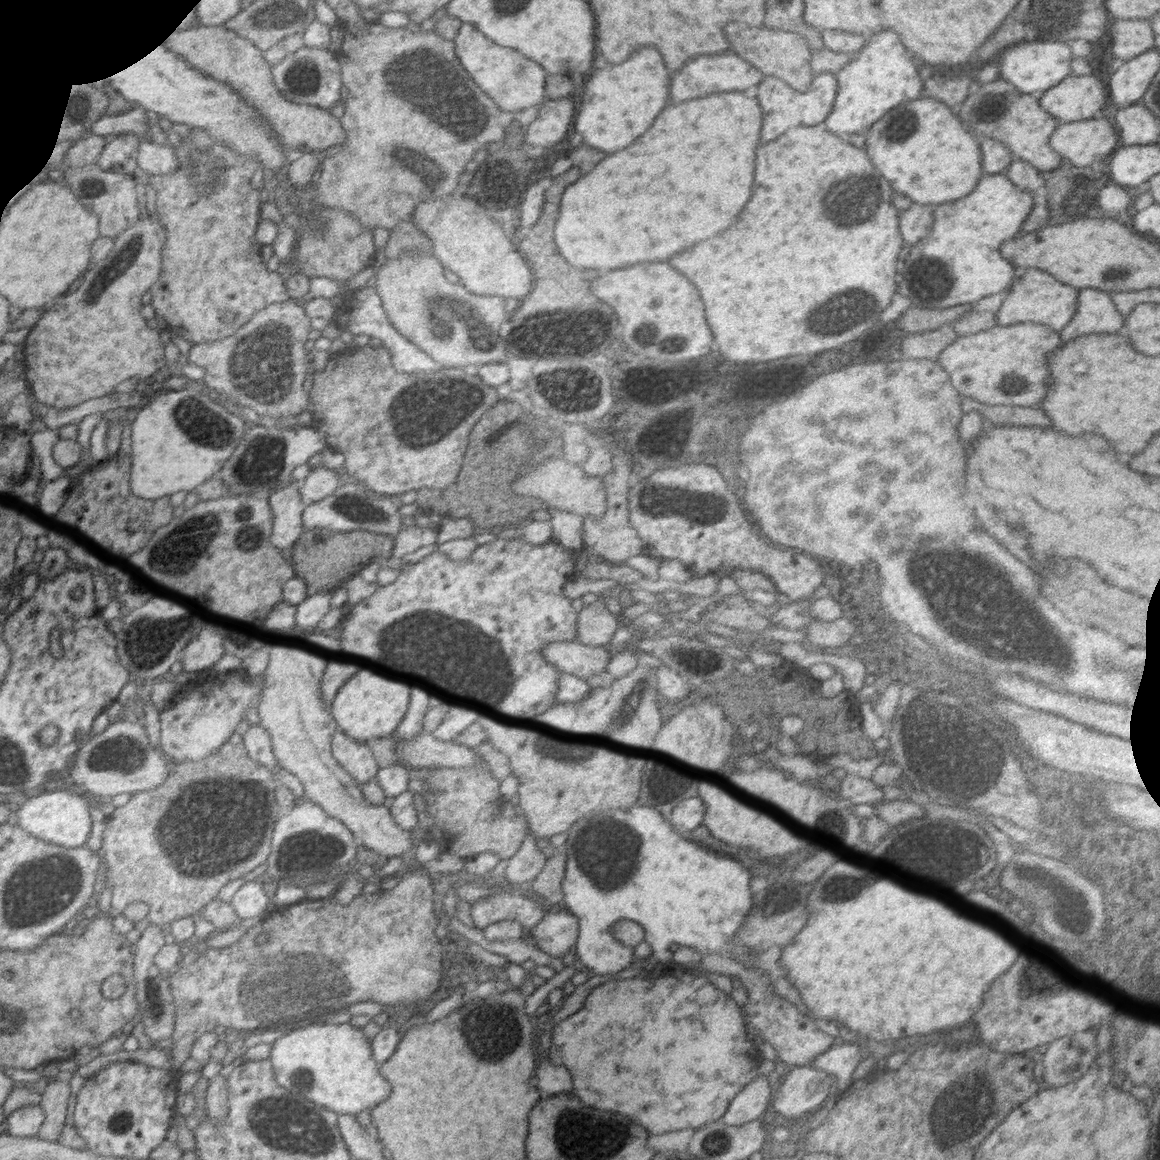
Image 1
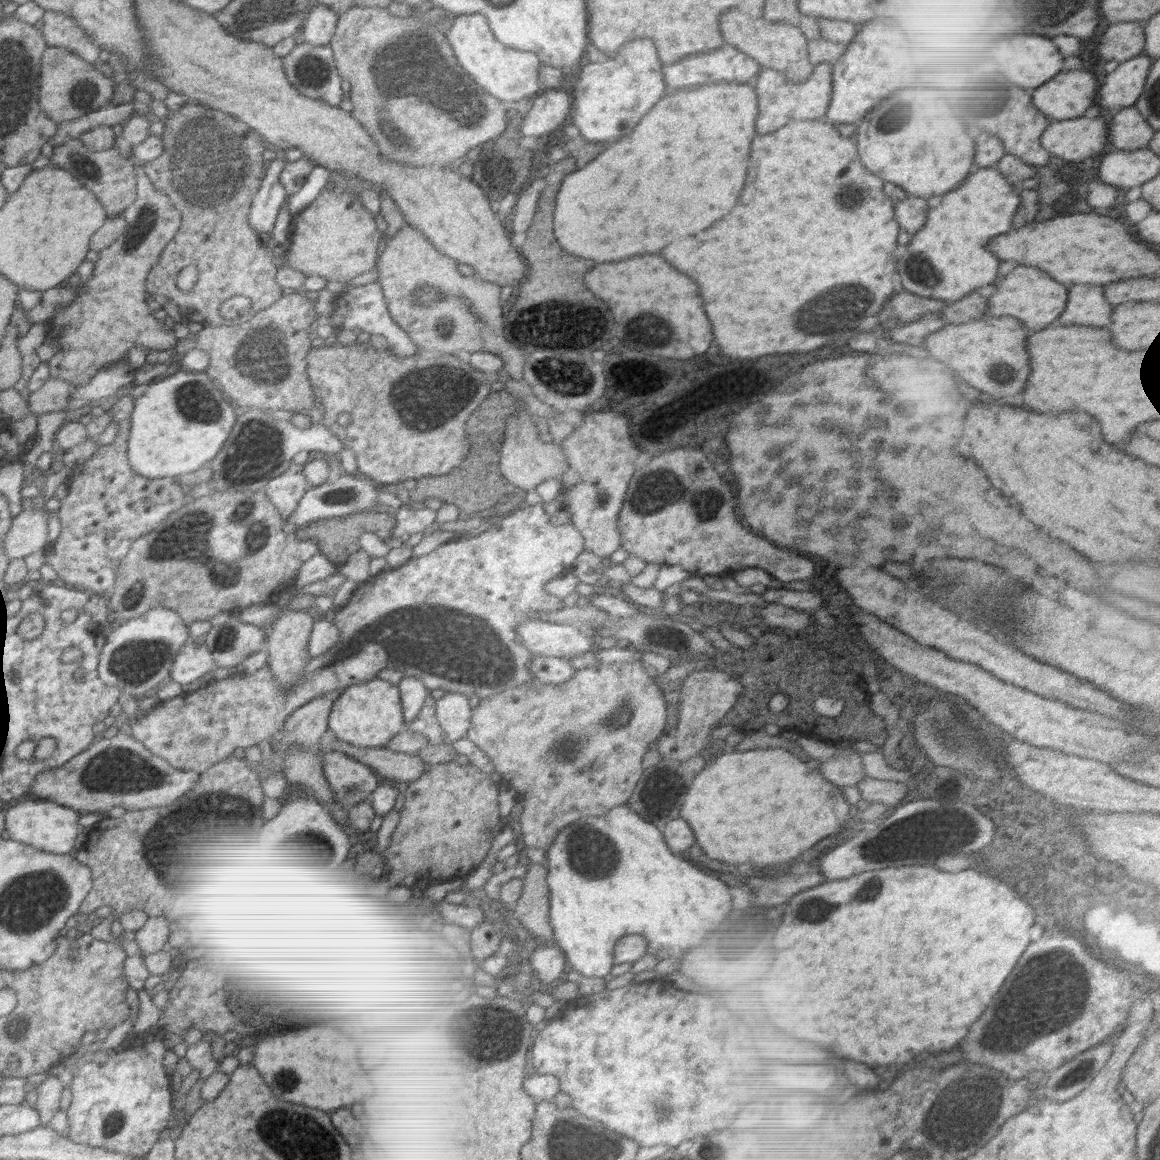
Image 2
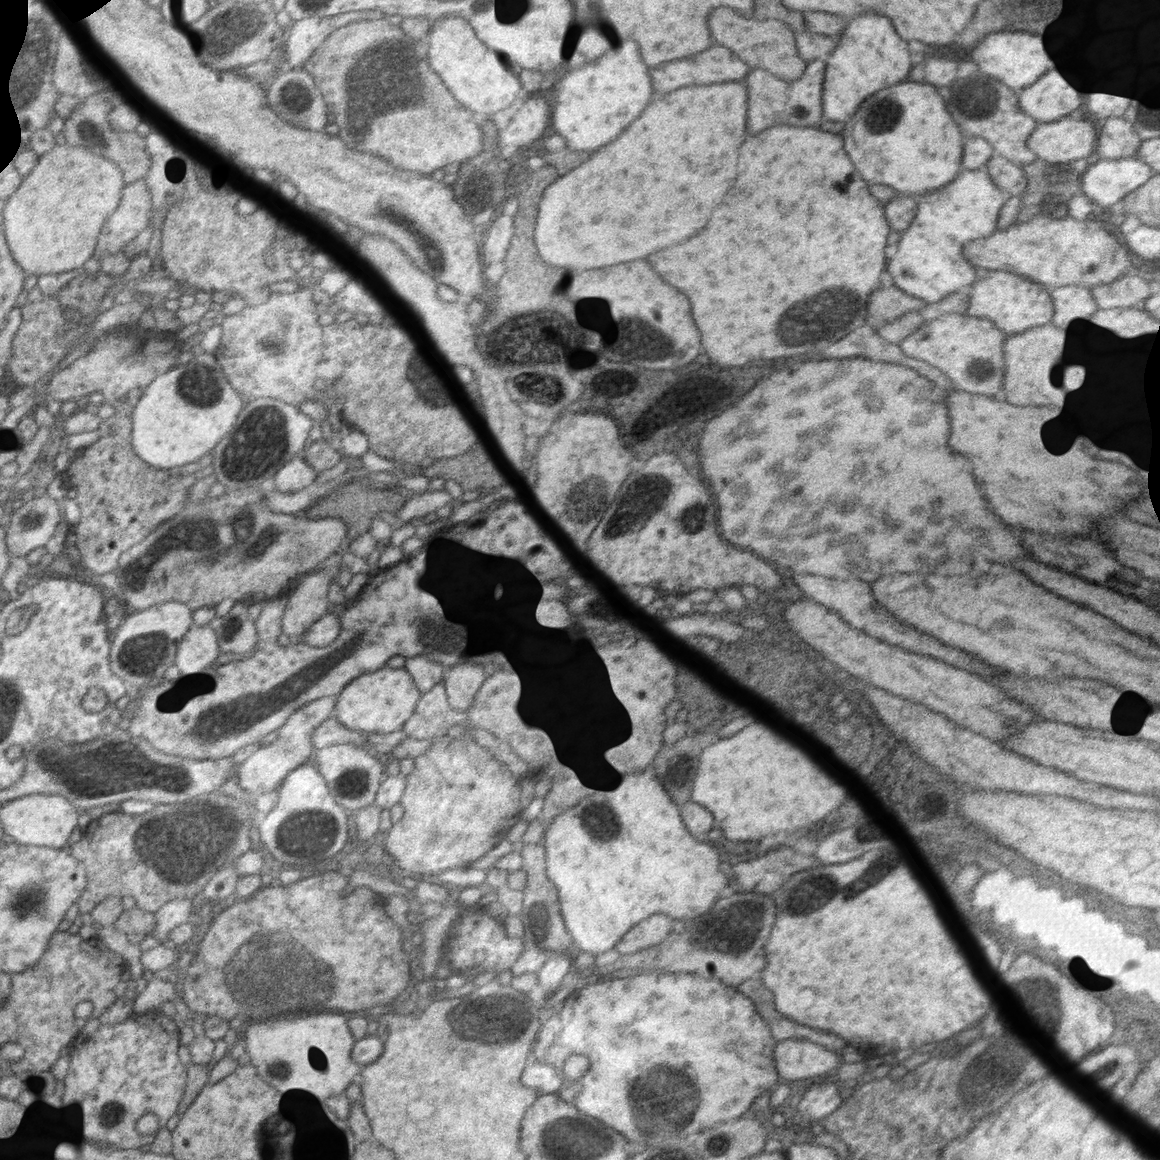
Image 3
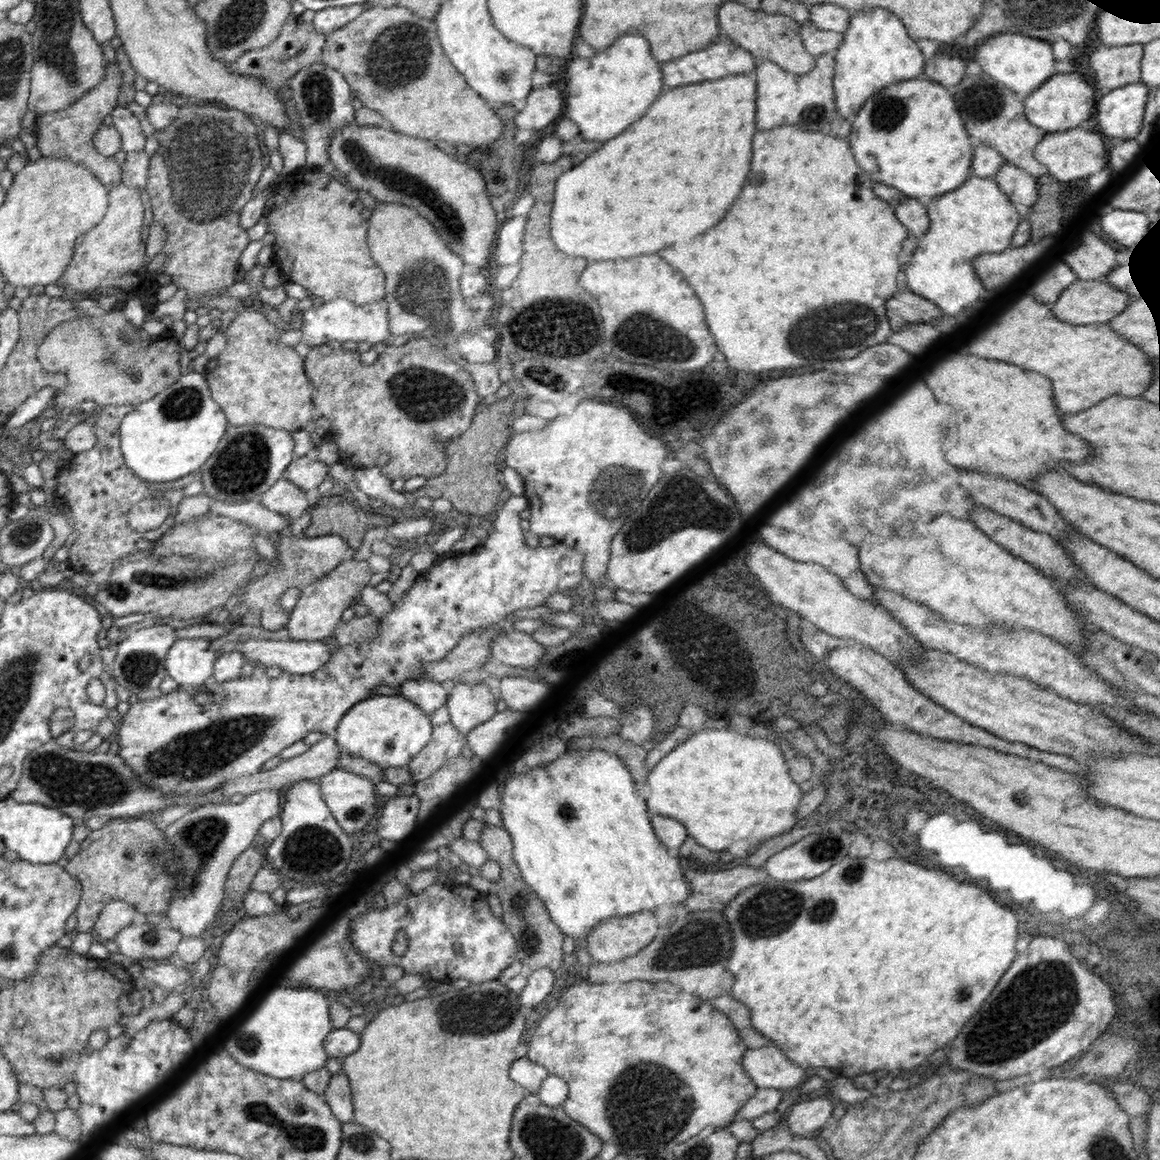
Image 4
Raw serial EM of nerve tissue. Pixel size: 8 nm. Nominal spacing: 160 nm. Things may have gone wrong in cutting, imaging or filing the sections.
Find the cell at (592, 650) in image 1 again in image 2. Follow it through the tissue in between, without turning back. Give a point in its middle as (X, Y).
(540, 637)

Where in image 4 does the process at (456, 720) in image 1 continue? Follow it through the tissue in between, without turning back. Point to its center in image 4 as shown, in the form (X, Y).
(471, 704)

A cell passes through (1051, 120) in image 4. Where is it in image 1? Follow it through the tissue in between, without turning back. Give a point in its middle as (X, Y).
(1078, 98)

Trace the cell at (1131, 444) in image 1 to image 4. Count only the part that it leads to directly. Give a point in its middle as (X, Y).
(1086, 363)

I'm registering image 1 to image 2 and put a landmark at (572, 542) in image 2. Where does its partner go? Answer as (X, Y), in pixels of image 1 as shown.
(568, 551)

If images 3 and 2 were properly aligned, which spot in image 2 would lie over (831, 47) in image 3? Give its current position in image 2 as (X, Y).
(835, 43)

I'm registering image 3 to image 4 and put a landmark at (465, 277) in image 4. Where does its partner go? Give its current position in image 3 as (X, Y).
(438, 293)

